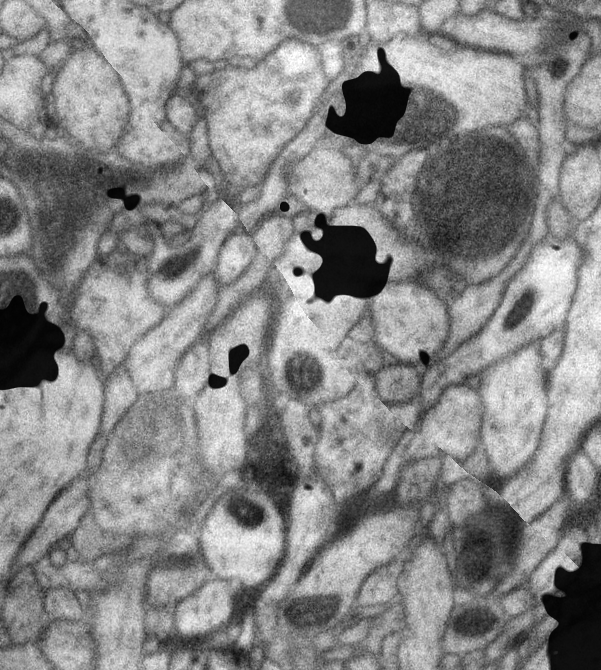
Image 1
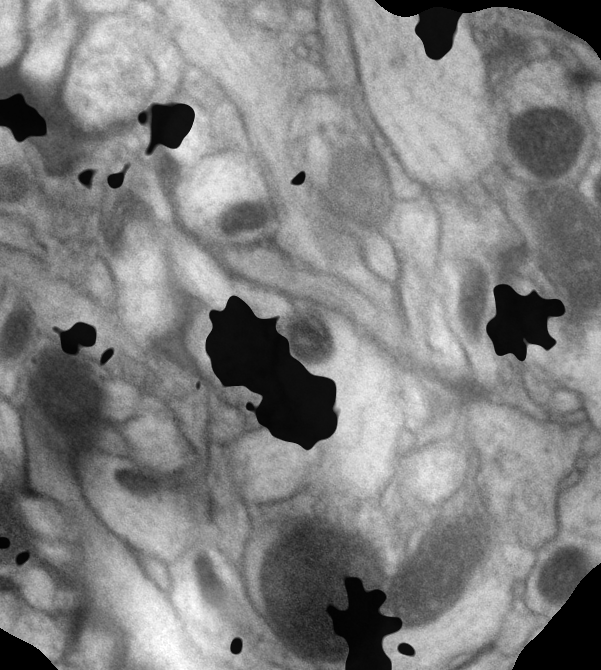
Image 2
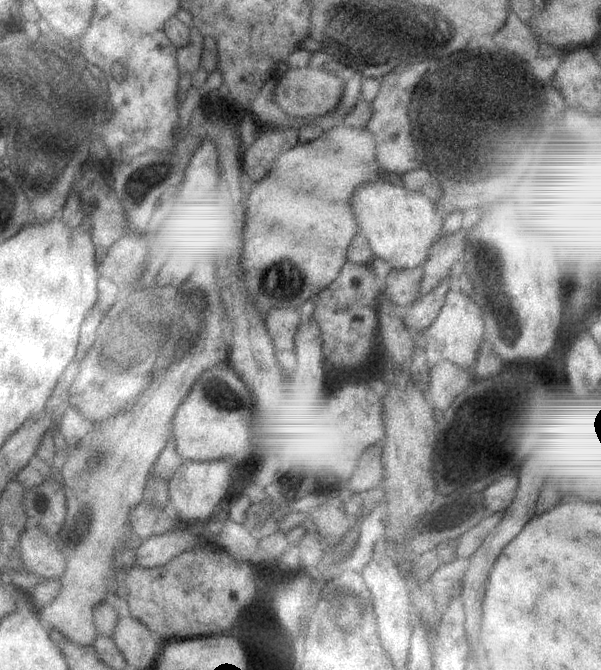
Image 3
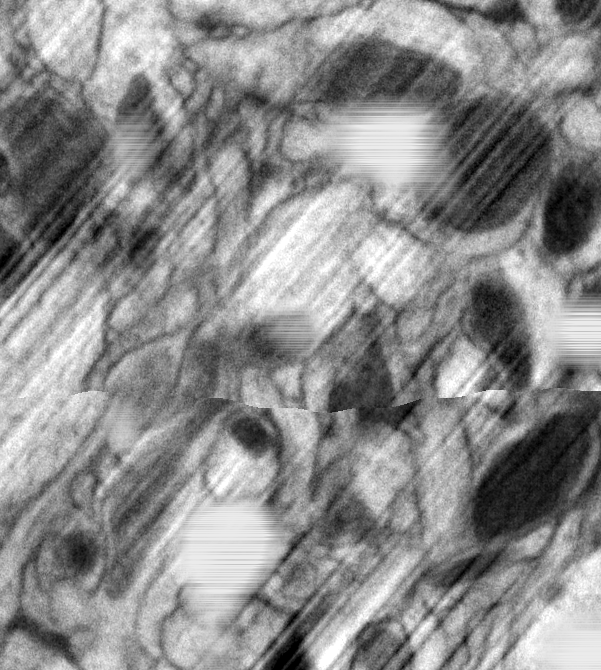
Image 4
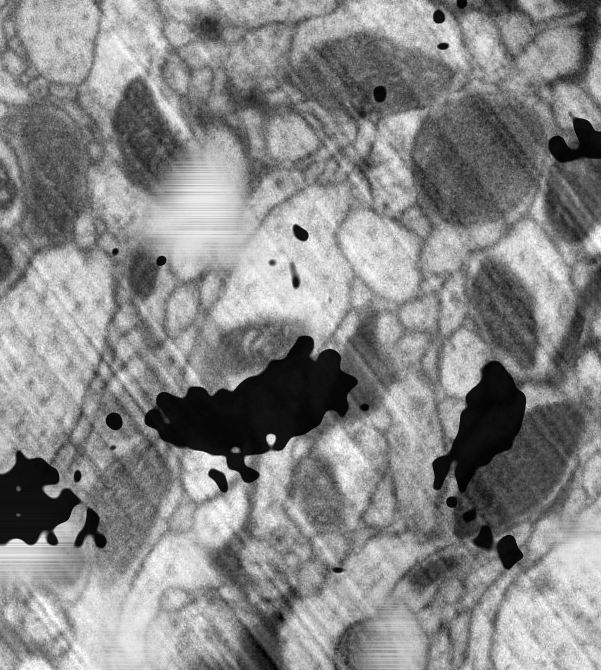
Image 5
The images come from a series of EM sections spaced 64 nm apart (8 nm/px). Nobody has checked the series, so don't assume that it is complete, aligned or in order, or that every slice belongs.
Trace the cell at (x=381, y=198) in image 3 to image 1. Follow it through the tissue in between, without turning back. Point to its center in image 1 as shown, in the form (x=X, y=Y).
(x=409, y=319)

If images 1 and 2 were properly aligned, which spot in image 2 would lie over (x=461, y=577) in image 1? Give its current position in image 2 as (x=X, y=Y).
(x=55, y=354)

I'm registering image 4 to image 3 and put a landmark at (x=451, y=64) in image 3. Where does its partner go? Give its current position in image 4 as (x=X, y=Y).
(x=458, y=112)

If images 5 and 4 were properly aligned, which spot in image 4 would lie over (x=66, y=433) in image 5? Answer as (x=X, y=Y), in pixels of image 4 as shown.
(x=88, y=424)

